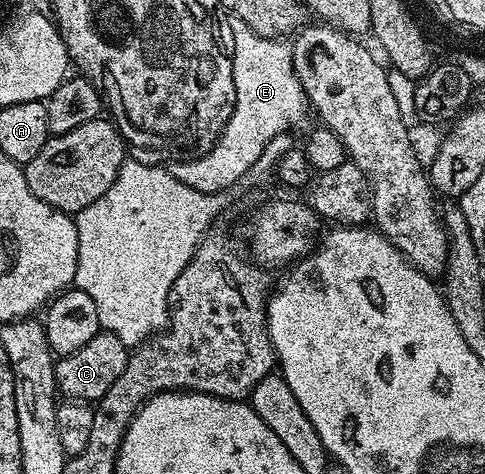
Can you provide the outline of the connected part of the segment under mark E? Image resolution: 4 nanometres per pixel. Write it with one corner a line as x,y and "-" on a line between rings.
227,16
225,28
226,31
231,31
229,55
233,62
235,109
225,130
219,135
219,141
208,152
194,158
176,159
169,168
173,178
177,178
177,182
185,182
185,186
193,186
193,190
202,192
226,192
227,189
232,188
237,182
237,178
241,178
241,174
245,174
245,170
249,170
253,166
253,162
257,162
257,158
261,158
265,146
269,146
269,142
273,142
273,138
277,138
282,132
291,132
294,129
294,124
302,118
303,111
308,111
309,108
307,96
295,73
290,43
274,36
262,36
249,30
249,26
245,26
245,22
241,22
241,18

